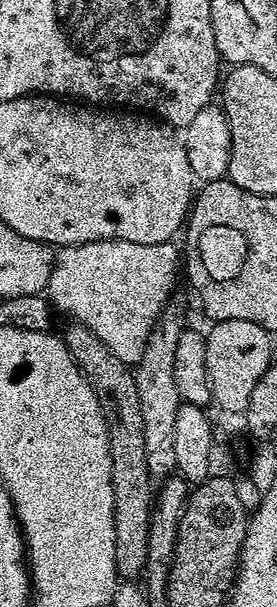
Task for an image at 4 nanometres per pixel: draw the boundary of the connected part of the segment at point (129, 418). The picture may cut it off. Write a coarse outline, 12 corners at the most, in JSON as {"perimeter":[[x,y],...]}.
{"perimeter":[[86,326],[64,341],[102,409],[119,579],[143,573],[155,489],[134,371]]}

